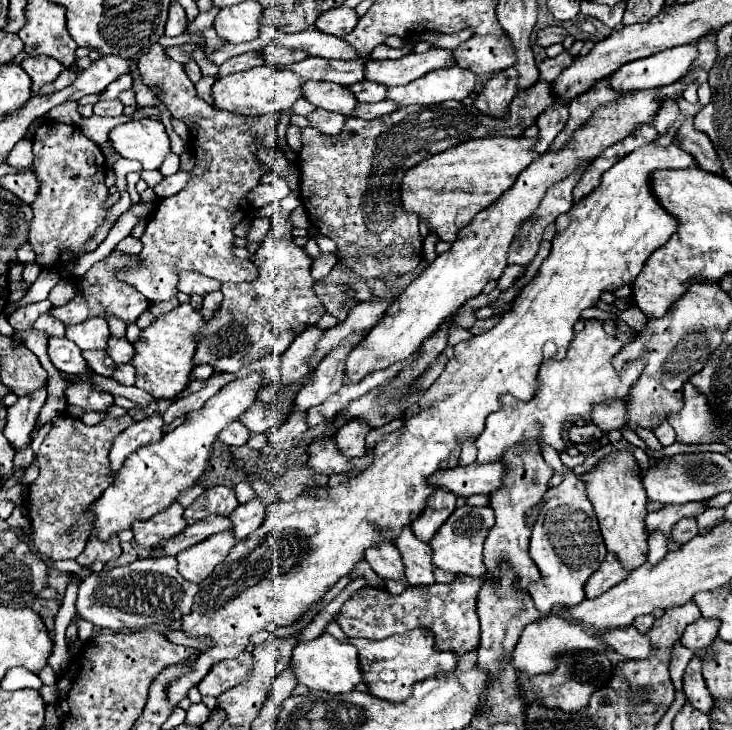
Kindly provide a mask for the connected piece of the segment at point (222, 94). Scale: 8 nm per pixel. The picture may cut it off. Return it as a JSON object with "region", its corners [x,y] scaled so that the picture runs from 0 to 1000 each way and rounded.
{"region":[[[358,88],[355,93],[344,93],[336,99],[322,99],[309,107],[298,107],[290,118],[290,132],[292,132],[295,148],[314,151],[314,153],[333,156],[333,159],[358,159],[358,156],[385,153],[399,140],[404,140],[415,129],[413,115],[415,110],[410,110],[410,104],[404,104],[402,99],[377,96],[377,93],[366,93],[366,88]]]}

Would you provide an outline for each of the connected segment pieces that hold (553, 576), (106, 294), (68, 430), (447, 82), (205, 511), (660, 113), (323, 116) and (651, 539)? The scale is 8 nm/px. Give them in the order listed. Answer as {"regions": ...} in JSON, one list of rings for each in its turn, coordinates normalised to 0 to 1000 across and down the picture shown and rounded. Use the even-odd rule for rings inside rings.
{"regions":[[[[743,611],[740,625],[746,636],[751,636],[760,647],[770,652],[762,666],[746,674],[743,690],[727,721],[727,737],[724,737],[724,762],[732,770],[740,795],[738,800],[735,797],[727,800],[721,805],[721,814],[727,816],[738,844],[749,844],[760,827],[784,830],[801,819],[798,800],[820,778],[822,764],[828,762],[831,753],[825,748],[809,690],[801,682],[798,660],[790,658],[784,647],[765,633],[762,619],[757,619],[754,614]]],[[[153,345],[148,353],[142,353],[134,362],[128,362],[115,378],[101,381],[104,405],[96,414],[90,414],[87,419],[68,422],[71,433],[85,438],[90,447],[109,444],[109,441],[120,438],[123,433],[139,433],[139,436],[158,433],[172,447],[183,444],[189,438],[189,433],[205,422],[205,411],[199,411],[186,395],[180,395],[180,389],[164,384],[158,378],[158,373],[169,370],[169,367],[191,367],[189,362],[191,362],[191,351],[178,351],[178,348],[169,348],[169,345]]],[[[85,567],[71,578],[74,584],[52,619],[55,652],[41,663],[36,699],[44,707],[44,751],[71,767],[93,767],[104,764],[117,748],[123,723],[120,693],[156,660],[148,619],[156,600],[169,586],[180,584],[183,573],[169,567],[164,573],[145,573],[131,584],[120,584],[112,575]]],[[[601,93],[555,118],[530,121],[530,137],[546,145],[590,145],[609,137],[628,140],[650,123],[650,110],[650,101],[639,99],[637,93]]],[[[290,666],[251,699],[251,712],[257,718],[265,718],[287,704],[317,704],[322,696],[325,696],[325,682],[320,668]]],[[[918,134],[904,137],[893,162],[891,162],[891,167],[888,167],[888,173],[896,175],[902,186],[907,186],[907,181],[913,181],[913,175],[923,167],[926,159],[929,159],[929,148],[926,148],[923,137],[918,137]]],[[[437,148],[423,153],[418,162],[426,175],[437,178],[445,186],[459,186],[470,175],[470,164],[473,164],[467,156],[456,156],[456,153],[437,151]]],[[[891,729],[885,734],[885,764],[883,767],[896,773],[910,762],[910,756],[913,756],[910,753],[910,737],[902,729]]]]}

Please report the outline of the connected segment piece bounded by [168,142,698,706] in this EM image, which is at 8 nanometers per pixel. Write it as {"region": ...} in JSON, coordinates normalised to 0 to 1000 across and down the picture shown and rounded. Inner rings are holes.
{"region":[[[891,195],[891,197],[880,197],[880,203],[869,203],[869,208],[861,208],[861,211],[852,214],[847,222],[842,222],[831,236],[825,236],[822,249],[820,249],[820,255],[814,255],[811,263],[806,263],[806,266],[798,268],[792,277],[787,277],[787,279],[781,282],[781,290],[776,290],[776,293],[765,296],[765,301],[760,301],[760,323],[757,323],[757,329],[754,329],[754,342],[751,342],[751,348],[746,351],[746,356],[740,359],[740,364],[738,364],[735,375],[730,378],[730,384],[727,384],[727,386],[710,400],[710,405],[699,414],[699,425],[691,427],[691,430],[686,430],[683,441],[680,441],[675,449],[669,449],[667,455],[658,455],[658,458],[653,458],[653,460],[645,460],[645,463],[637,466],[637,468],[623,471],[623,477],[620,477],[623,490],[609,499],[609,507],[604,510],[604,515],[587,529],[587,534],[585,534],[582,542],[577,545],[577,556],[574,556],[571,567],[563,570],[563,573],[552,573],[552,581],[549,581],[544,589],[527,595],[527,597],[514,608],[514,614],[511,614],[511,633],[508,633],[500,644],[489,647],[489,649],[481,652],[475,660],[462,663],[462,666],[456,666],[456,668],[443,666],[443,668],[429,671],[426,677],[410,677],[404,685],[396,685],[396,688],[380,685],[380,688],[374,688],[374,690],[369,690],[369,693],[363,696],[363,712],[358,715],[358,721],[355,721],[350,729],[344,729],[344,734],[339,734],[336,740],[331,740],[331,742],[311,759],[311,764],[284,789],[284,795],[273,797],[273,811],[268,814],[262,838],[249,847],[249,863],[251,863],[257,871],[287,871],[287,874],[292,877],[292,885],[270,899],[270,904],[265,907],[260,923],[243,929],[240,934],[235,934],[235,937],[230,940],[230,956],[232,956],[232,962],[235,962],[238,967],[257,951],[257,945],[260,945],[262,940],[268,940],[268,937],[281,926],[281,921],[290,915],[290,910],[295,910],[295,907],[301,907],[301,904],[309,904],[309,901],[322,901],[322,899],[325,899],[331,890],[336,890],[336,885],[342,882],[342,871],[344,871],[347,866],[361,863],[366,855],[374,855],[374,858],[399,858],[429,825],[434,825],[434,822],[445,814],[445,808],[451,808],[467,789],[478,786],[481,778],[484,778],[492,767],[497,767],[497,756],[500,756],[503,751],[508,751],[508,748],[514,748],[514,745],[519,745],[519,742],[538,742],[541,734],[549,729],[552,721],[557,721],[557,718],[563,718],[568,710],[574,710],[577,699],[579,699],[582,690],[585,690],[585,682],[596,674],[596,666],[590,666],[590,663],[585,660],[585,655],[601,644],[601,633],[612,630],[615,622],[617,622],[626,611],[631,611],[631,608],[639,605],[639,603],[650,603],[650,600],[658,595],[667,567],[678,564],[678,562],[686,556],[686,551],[683,551],[686,542],[697,540],[697,542],[702,542],[702,545],[708,545],[708,548],[713,548],[713,551],[727,548],[727,542],[730,542],[732,534],[738,532],[738,523],[735,523],[735,504],[738,504],[738,499],[740,499],[746,490],[747,493],[768,493],[768,490],[770,490],[770,485],[773,485],[773,479],[776,479],[776,471],[779,471],[779,466],[781,466],[781,460],[784,460],[784,444],[790,441],[795,425],[809,422],[809,419],[820,411],[820,403],[822,403],[822,400],[839,400],[839,397],[847,395],[847,392],[863,389],[863,386],[869,384],[869,378],[874,375],[880,359],[888,353],[888,348],[891,348],[893,342],[899,342],[902,337],[907,337],[907,334],[915,329],[915,323],[923,318],[923,312],[929,310],[929,307],[902,282],[902,277],[893,271],[893,263],[888,260],[888,255],[891,255],[891,236],[893,236],[893,233],[929,233],[929,230],[954,230],[954,225],[951,225],[951,216],[948,216],[945,211],[934,208],[934,205],[932,205],[929,200],[923,200],[923,197],[915,197],[915,203],[907,203],[907,200],[893,197],[893,195]]]}

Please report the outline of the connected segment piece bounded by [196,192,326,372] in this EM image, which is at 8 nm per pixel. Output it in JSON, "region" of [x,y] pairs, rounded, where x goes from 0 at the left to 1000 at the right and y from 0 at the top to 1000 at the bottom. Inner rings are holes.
{"region":[[[396,263],[380,277],[380,290],[372,296],[372,310],[358,337],[347,348],[352,362],[352,381],[342,389],[306,389],[306,411],[301,425],[281,441],[270,479],[268,499],[290,499],[298,510],[325,510],[333,499],[344,499],[363,485],[385,485],[388,477],[404,463],[399,452],[404,444],[432,444],[445,422],[429,403],[429,381],[423,378],[426,353],[415,340],[402,334],[393,304],[396,290],[410,282],[410,266]]]}

